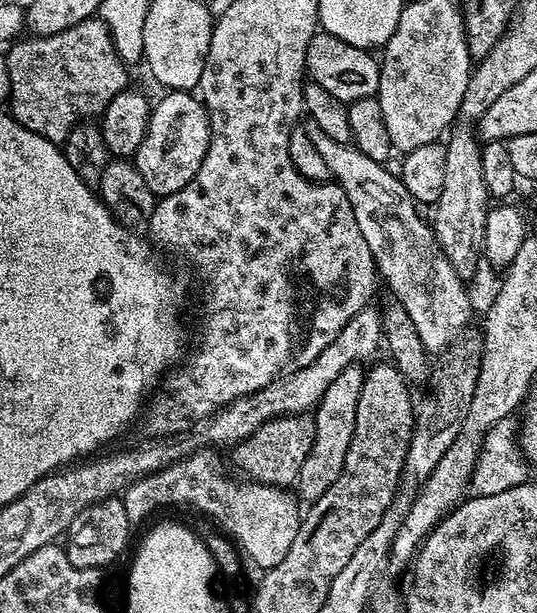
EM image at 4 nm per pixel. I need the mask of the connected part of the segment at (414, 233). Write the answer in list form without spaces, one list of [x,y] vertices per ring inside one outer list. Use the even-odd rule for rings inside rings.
[[[307,120],[304,128],[308,139],[316,143],[316,151],[320,151],[324,163],[328,163],[331,178],[348,195],[352,215],[356,215],[356,227],[360,227],[368,251],[372,251],[377,274],[394,292],[393,300],[408,311],[408,319],[416,323],[426,352],[437,355],[461,335],[462,328],[470,321],[470,297],[462,286],[463,278],[440,251],[433,228],[427,218],[425,221],[418,214],[419,206],[404,187],[401,176],[393,177],[385,164],[368,159],[353,144],[328,139],[314,121]]]

